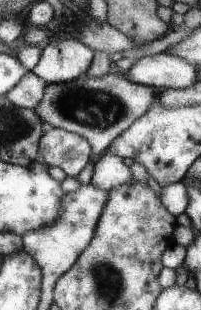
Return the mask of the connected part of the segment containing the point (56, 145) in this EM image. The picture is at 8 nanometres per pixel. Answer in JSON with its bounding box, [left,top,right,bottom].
[39,128,93,177]

